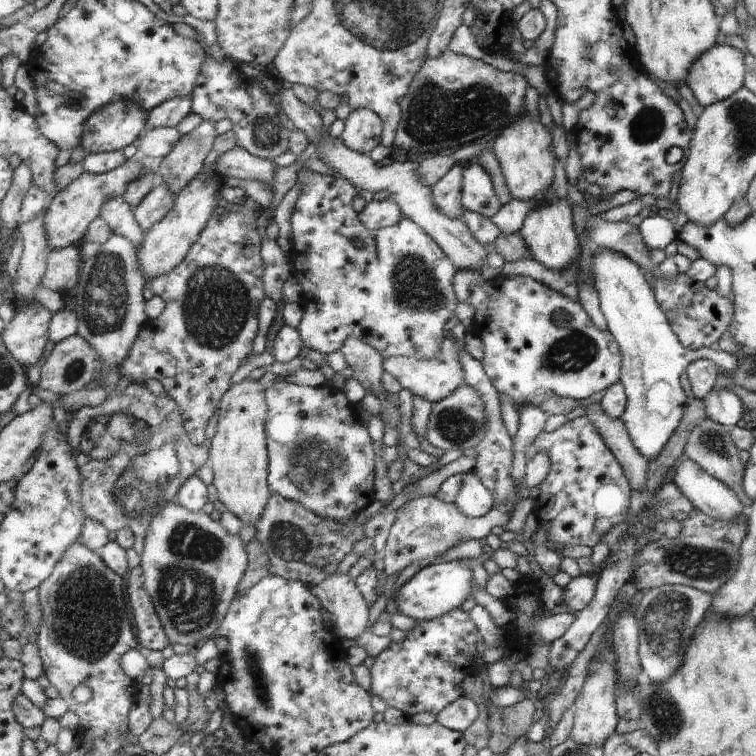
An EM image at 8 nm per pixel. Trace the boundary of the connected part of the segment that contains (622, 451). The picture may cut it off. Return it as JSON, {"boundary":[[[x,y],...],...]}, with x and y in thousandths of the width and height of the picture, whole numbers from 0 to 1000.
{"boundary":[[[794,532],[779,534],[772,552],[775,550],[820,612],[835,646],[847,651],[853,648],[851,643],[856,631],[858,608],[852,606],[836,587],[827,561],[821,554],[806,552],[798,544]]]}

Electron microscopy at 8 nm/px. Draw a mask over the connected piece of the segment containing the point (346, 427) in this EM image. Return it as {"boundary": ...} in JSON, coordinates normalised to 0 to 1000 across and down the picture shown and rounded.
{"boundary":[[[369,504],[353,516],[356,532],[356,602],[358,608],[356,639],[362,652],[394,663],[425,681],[437,681],[458,690],[467,680],[489,679],[492,664],[497,664],[499,611],[495,585],[487,566],[476,558],[471,534],[460,529],[454,515],[440,508],[423,511],[393,509]]]}

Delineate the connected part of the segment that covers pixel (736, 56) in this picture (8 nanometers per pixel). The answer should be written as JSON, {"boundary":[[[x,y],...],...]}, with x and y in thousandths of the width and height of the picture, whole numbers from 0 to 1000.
{"boundary":[[[944,57],[913,85],[911,97],[907,97],[906,101],[906,111],[913,115],[915,124],[930,143],[944,138],[944,135],[956,134],[968,127],[979,115],[984,115],[985,95],[992,87],[991,75],[974,62]]]}

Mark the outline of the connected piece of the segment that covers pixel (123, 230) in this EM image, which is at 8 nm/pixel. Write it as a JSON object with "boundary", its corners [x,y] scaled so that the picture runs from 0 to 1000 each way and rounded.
{"boundary":[[[164,261],[142,265],[138,275],[138,287],[148,299],[151,307],[165,311],[183,328],[192,323],[196,306],[192,304],[181,288],[180,275],[177,275]]]}

